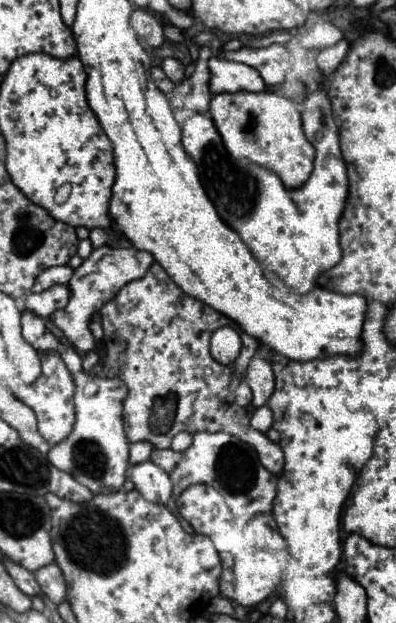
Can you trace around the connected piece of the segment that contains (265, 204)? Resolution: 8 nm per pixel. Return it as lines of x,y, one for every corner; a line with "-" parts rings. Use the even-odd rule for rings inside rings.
324,93
306,97
302,127
316,149
314,169
302,187
288,189
276,173
256,163
246,163
246,169
238,169
236,161
226,153
210,115
194,113
182,125
182,145
194,159
202,187
216,205
218,215
238,231
258,263
278,273
296,293
308,293
316,285
318,275
340,261
338,219
348,197
348,177
340,153
338,127
334,125
332,105

